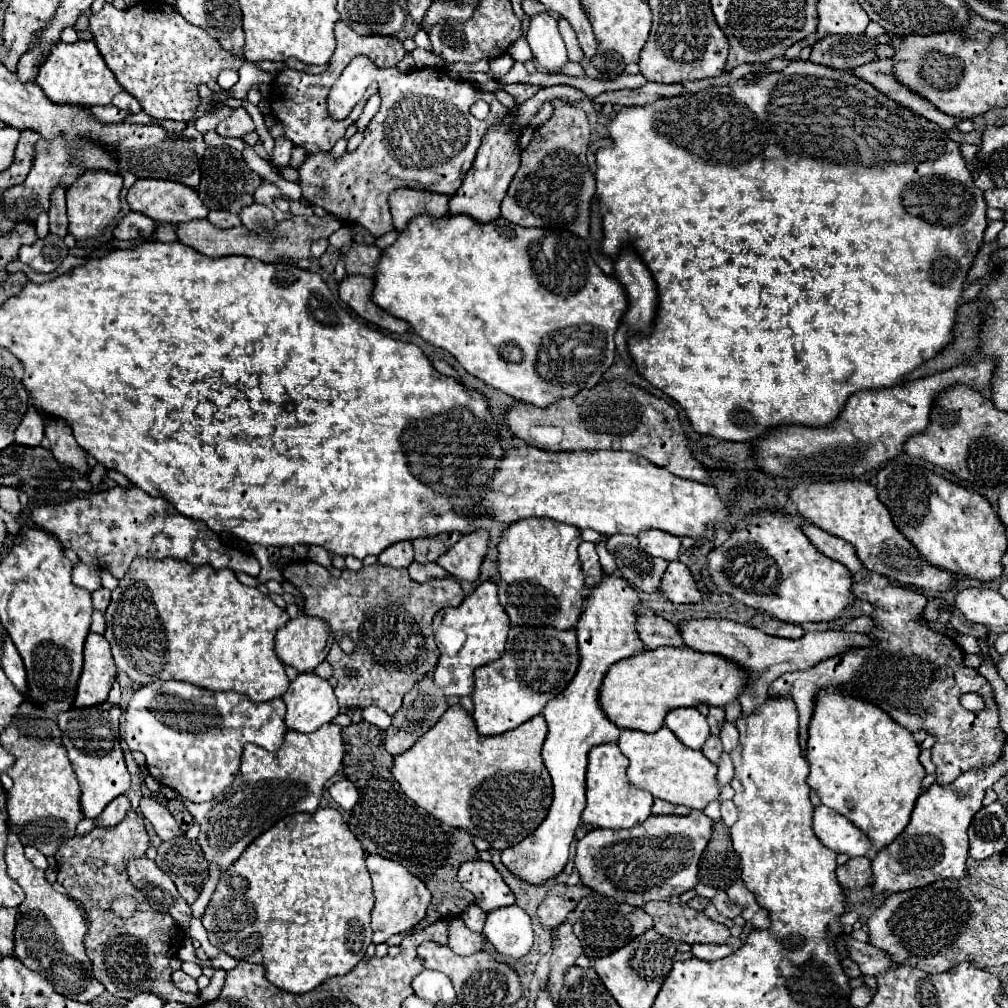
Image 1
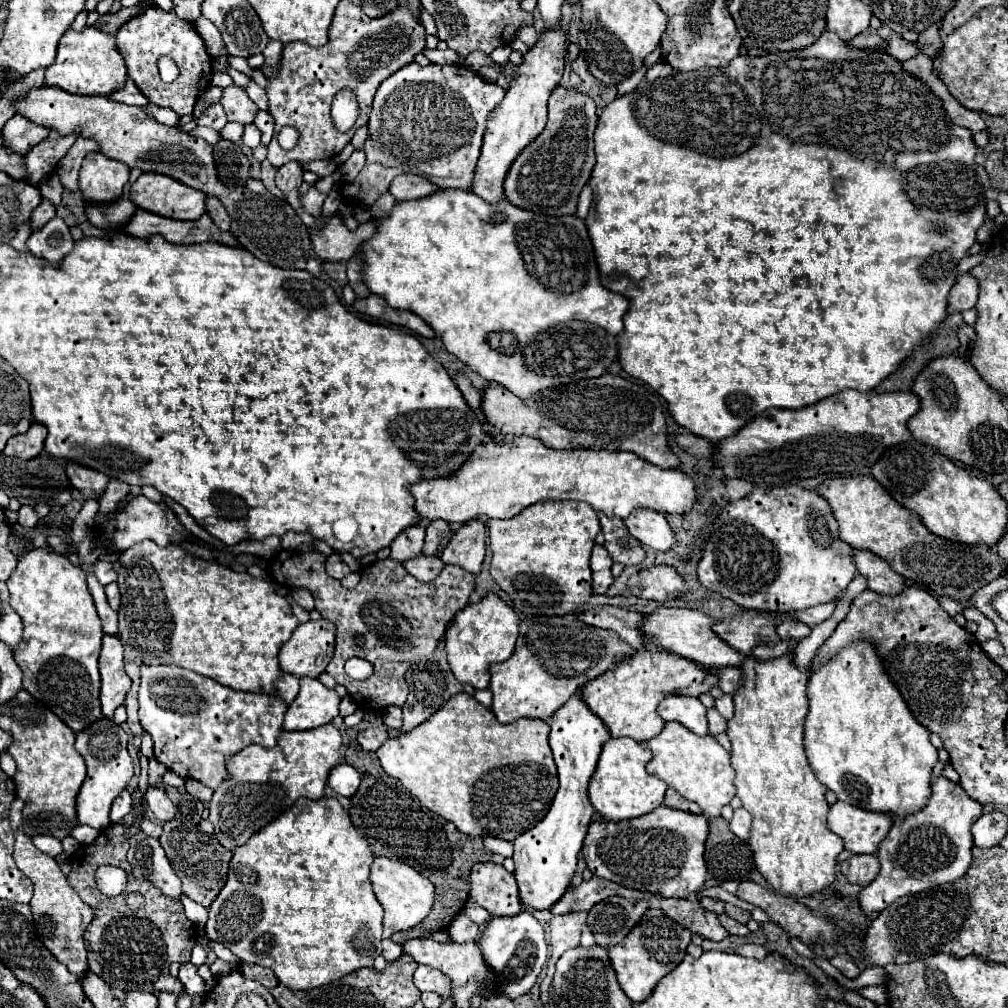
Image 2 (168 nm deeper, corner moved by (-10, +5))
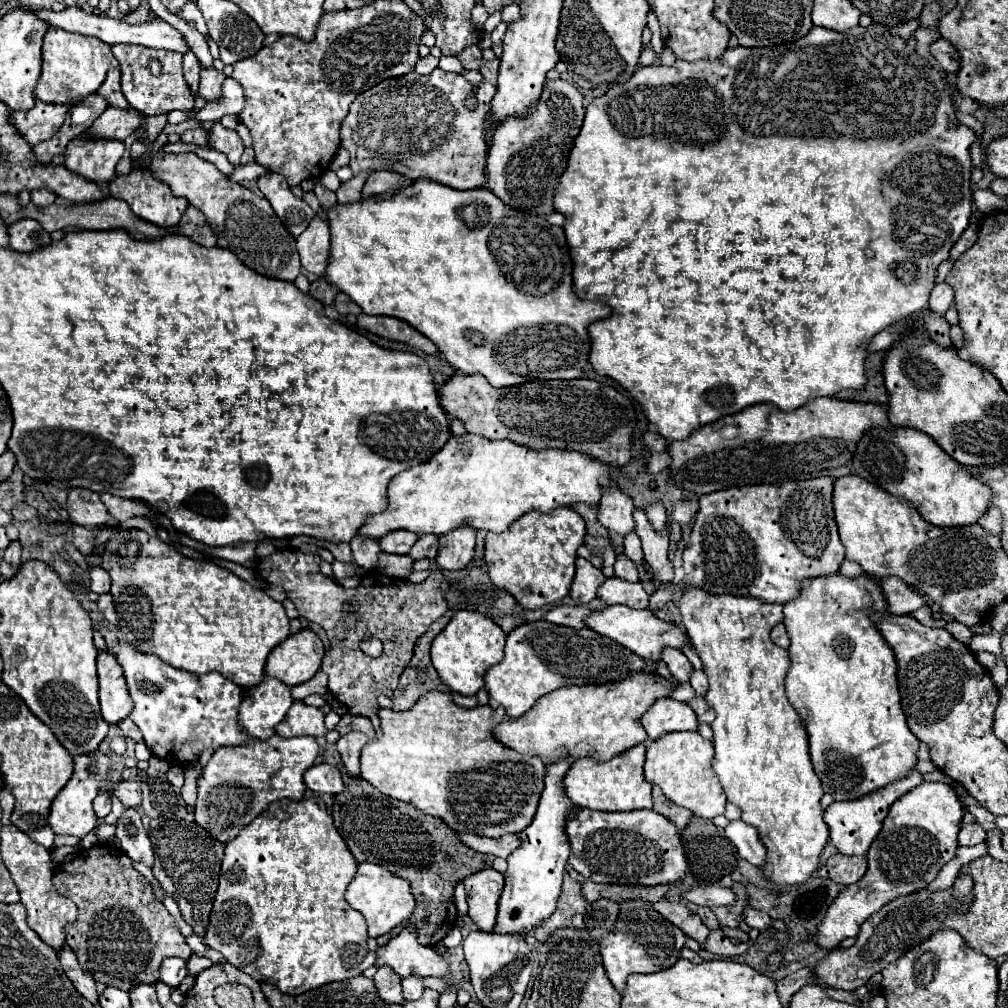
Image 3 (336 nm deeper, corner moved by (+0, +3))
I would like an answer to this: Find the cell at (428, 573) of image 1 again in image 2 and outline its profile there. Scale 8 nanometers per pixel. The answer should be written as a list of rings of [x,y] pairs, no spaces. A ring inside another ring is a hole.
[[[422,554],[418,558],[406,560],[402,566],[408,570],[408,574],[412,574],[414,578],[418,578],[422,582],[434,580],[440,574],[440,570],[444,568],[444,564],[440,562],[438,556],[422,556]]]

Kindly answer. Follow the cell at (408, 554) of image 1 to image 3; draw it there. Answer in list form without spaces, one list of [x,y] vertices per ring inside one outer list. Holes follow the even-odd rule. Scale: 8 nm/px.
[[[394,530],[380,538],[380,548],[382,548],[382,552],[390,552],[390,554],[408,554],[416,540],[418,540],[418,536],[414,532]]]

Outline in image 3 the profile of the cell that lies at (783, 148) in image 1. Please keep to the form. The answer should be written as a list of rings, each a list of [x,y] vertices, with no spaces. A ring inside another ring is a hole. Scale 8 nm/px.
[[[872,24],[866,30],[850,28],[848,34],[824,30],[824,28],[812,28],[804,38],[796,40],[794,46],[772,46],[772,48],[728,48],[720,60],[708,62],[682,62],[676,60],[674,66],[646,66],[638,68],[632,78],[626,84],[616,84],[612,90],[608,90],[602,98],[592,100],[586,106],[586,118],[584,126],[580,130],[580,136],[576,138],[576,144],[572,148],[572,156],[568,160],[568,168],[564,176],[560,178],[560,192],[556,192],[556,210],[566,216],[564,232],[568,236],[568,246],[572,248],[572,260],[574,260],[574,288],[576,294],[584,300],[602,300],[612,308],[612,316],[606,320],[598,320],[590,324],[590,336],[592,336],[592,352],[590,352],[590,364],[600,376],[614,378],[620,386],[624,386],[646,410],[646,418],[658,426],[658,432],[670,440],[686,440],[696,428],[712,424],[724,416],[736,414],[748,406],[770,402],[778,406],[780,410],[796,410],[804,406],[806,402],[818,398],[818,396],[834,396],[840,390],[846,388],[862,388],[866,384],[864,374],[864,362],[868,358],[868,344],[870,340],[888,328],[890,324],[902,322],[904,318],[924,310],[928,306],[928,294],[932,286],[936,284],[938,276],[938,264],[948,258],[950,248],[960,238],[960,234],[966,230],[970,214],[972,214],[972,190],[970,190],[970,144],[974,142],[974,130],[968,126],[956,124],[950,120],[946,112],[954,112],[950,94],[946,92],[946,86],[942,82],[942,76],[932,70],[932,66],[908,50],[908,44],[892,34],[886,32],[884,26]]]

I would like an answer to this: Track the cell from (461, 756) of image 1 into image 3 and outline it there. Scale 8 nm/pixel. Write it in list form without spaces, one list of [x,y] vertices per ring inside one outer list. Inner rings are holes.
[[[432,690],[408,712],[380,708],[378,716],[382,720],[382,736],[362,748],[360,776],[382,794],[404,800],[424,814],[444,820],[454,832],[500,838],[504,834],[518,834],[532,822],[544,790],[546,766],[540,756],[520,754],[494,738],[492,730],[506,720],[504,708],[462,708],[452,702],[450,694]]]

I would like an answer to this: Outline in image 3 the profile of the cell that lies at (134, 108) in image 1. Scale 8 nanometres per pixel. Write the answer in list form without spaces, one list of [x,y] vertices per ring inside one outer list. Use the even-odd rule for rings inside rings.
[[[114,68],[114,70],[108,72],[104,84],[98,88],[96,94],[102,96],[104,100],[108,100],[108,106],[124,108],[124,110],[130,108],[128,100],[124,100],[124,94],[122,94],[122,90],[120,90],[120,70],[118,70],[118,68]]]

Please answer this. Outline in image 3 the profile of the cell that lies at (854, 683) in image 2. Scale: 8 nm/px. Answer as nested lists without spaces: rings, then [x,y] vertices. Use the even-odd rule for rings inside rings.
[[[842,574],[806,580],[798,600],[784,604],[784,626],[790,634],[792,666],[786,676],[786,694],[808,732],[810,758],[822,790],[834,800],[856,800],[878,788],[906,778],[918,764],[920,740],[910,732],[900,708],[894,652],[874,628],[866,610],[886,610],[886,602],[872,576],[846,578]]]

